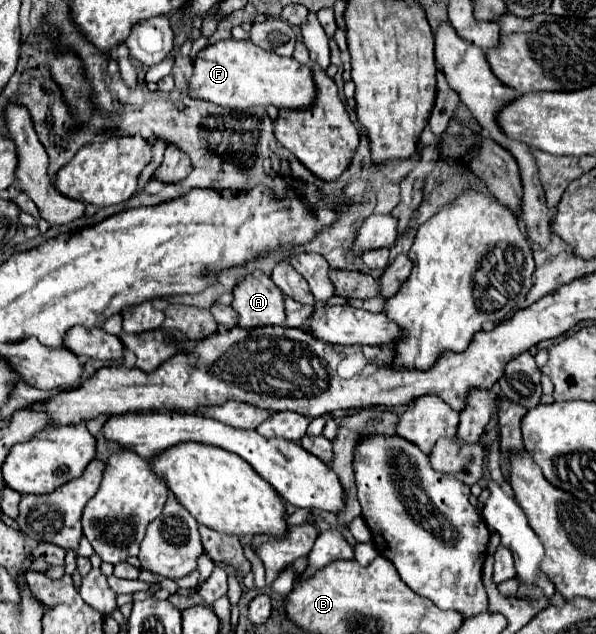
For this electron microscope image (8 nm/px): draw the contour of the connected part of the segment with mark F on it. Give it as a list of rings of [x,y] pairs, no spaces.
[[[227,39],[207,45],[195,55],[193,75],[189,79],[189,97],[233,109],[249,109],[255,105],[275,105],[277,109],[309,107],[315,99],[315,83],[311,79],[311,67],[301,65],[293,57],[265,51],[249,39]]]

